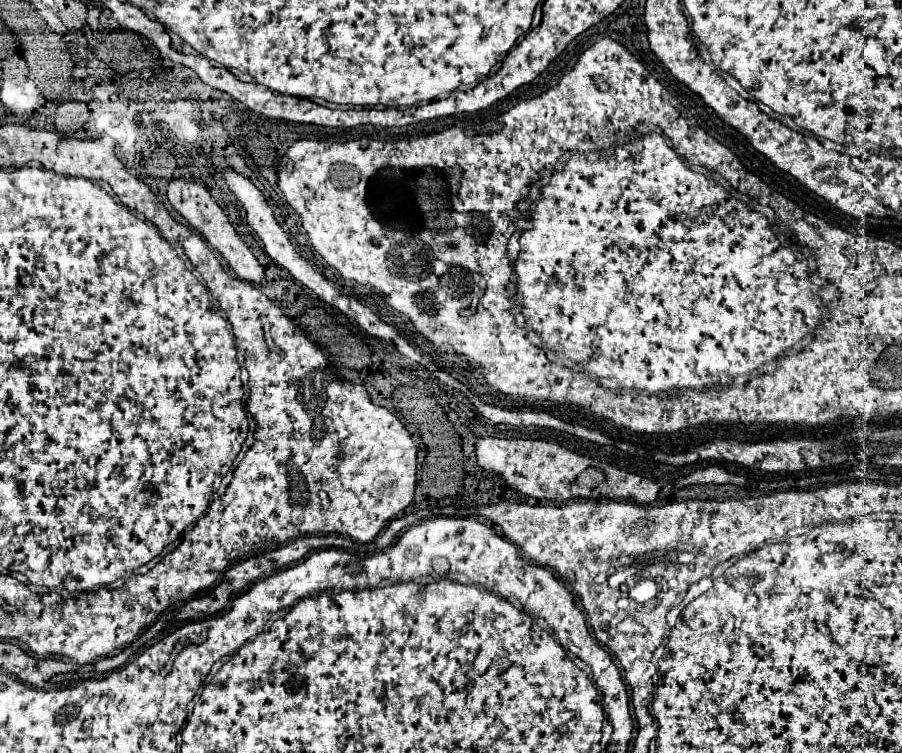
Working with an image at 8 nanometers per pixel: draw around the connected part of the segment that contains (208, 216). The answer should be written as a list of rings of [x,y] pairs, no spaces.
[[[174,178],[170,184],[168,184],[168,200],[170,204],[184,216],[184,220],[194,226],[208,242],[212,248],[216,248],[224,262],[228,264],[228,268],[242,280],[246,282],[252,282],[256,286],[266,286],[268,284],[268,278],[266,278],[266,272],[262,268],[262,264],[256,260],[256,256],[248,250],[248,246],[240,240],[240,236],[236,234],[236,230],[230,226],[226,214],[220,210],[220,206],[214,202],[214,198],[208,194],[208,190],[202,186],[202,184],[194,184],[194,182],[186,182],[182,178]]]

